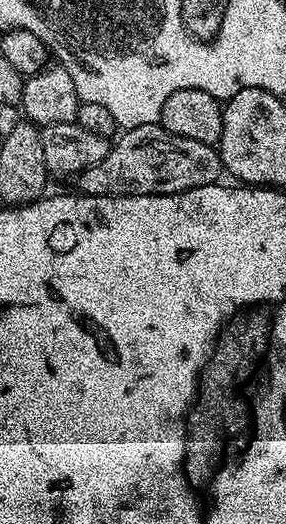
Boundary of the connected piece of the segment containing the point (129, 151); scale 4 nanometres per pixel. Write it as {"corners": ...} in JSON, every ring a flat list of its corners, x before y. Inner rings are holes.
{"corners":[[160,123,127,128,120,133,121,137,112,141,107,158,87,170,78,172,75,177,76,191,83,196,166,196,176,192,186,192,199,186,216,184,222,179,220,151,207,142,195,142,195,138,183,138,171,134]]}

